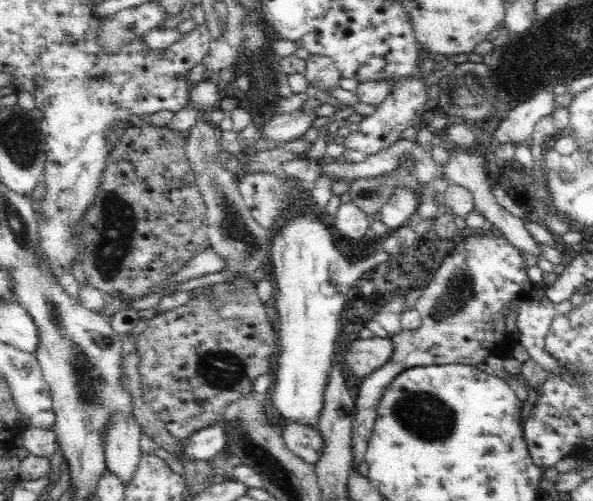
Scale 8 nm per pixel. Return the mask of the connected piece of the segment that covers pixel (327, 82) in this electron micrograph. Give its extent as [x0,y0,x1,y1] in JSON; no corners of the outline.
[303,54,343,94]

